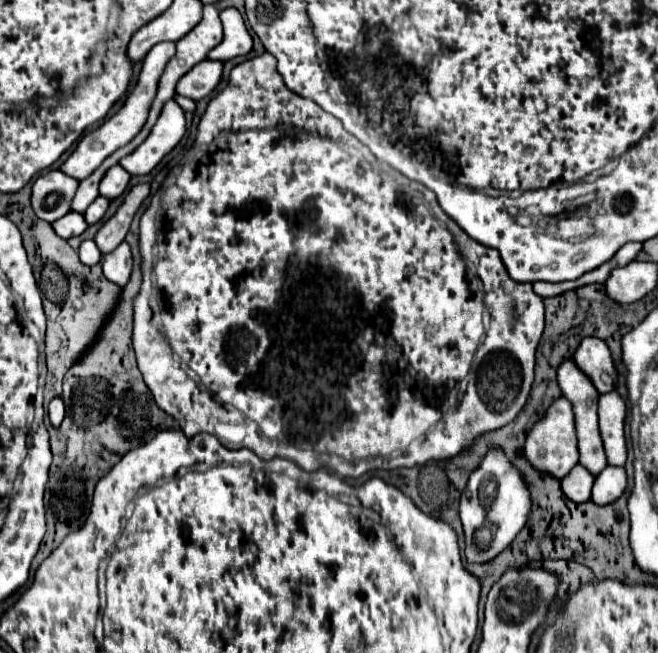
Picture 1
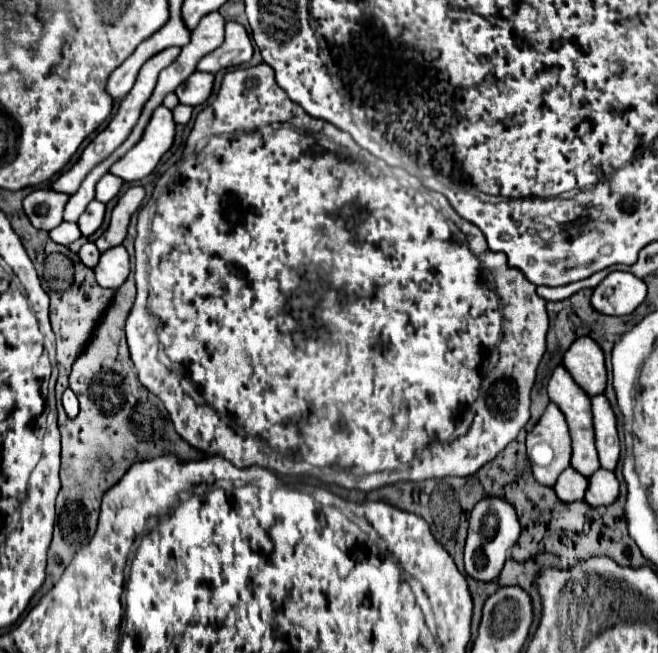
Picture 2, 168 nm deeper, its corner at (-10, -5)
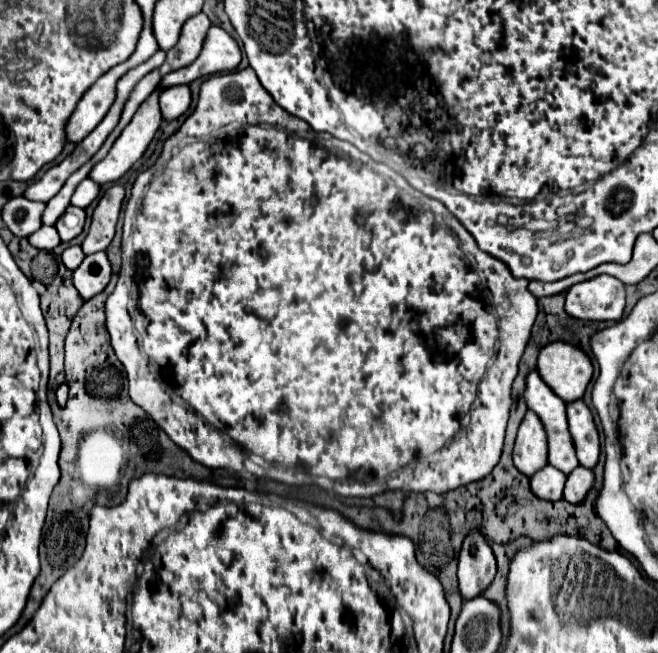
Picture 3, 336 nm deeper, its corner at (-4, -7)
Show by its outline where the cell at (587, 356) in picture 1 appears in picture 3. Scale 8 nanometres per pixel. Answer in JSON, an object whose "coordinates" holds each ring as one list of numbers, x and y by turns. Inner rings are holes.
{"coordinates":[[554,342,540,350,538,368,542,380,564,400,580,400,594,376,590,356,568,342]]}

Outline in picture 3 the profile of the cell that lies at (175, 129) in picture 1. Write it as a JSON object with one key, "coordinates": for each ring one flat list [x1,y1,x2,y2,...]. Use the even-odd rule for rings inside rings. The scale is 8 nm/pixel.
{"coordinates":[[154,92,146,102,142,102,142,106,140,106,138,112,134,114,132,122,122,130,120,138,114,142,112,150,108,152,108,156,92,168,90,178,92,178,94,182,98,182,98,184,102,184,102,186,116,182,118,178,122,178,122,176,144,156,146,148,150,146,152,138,156,136,156,132,158,132,158,128,160,128,160,124,162,124,162,112,160,112,160,106,158,106,158,98,160,98,160,92]]}

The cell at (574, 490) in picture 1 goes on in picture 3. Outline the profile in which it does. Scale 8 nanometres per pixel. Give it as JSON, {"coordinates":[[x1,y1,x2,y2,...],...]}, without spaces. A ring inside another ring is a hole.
{"coordinates":[[546,466,530,478,530,486,538,498,556,502,556,500,562,500,564,496,564,478,566,476,560,470]]}

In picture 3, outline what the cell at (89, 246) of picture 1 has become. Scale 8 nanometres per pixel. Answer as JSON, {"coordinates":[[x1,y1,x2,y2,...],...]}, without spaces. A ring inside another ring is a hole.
{"coordinates":[[70,246,70,248,66,248,64,254,62,254,62,262,66,264,66,268,76,270,76,268,80,266,80,262,84,260,84,256,86,256,86,254,82,252,80,246]]}

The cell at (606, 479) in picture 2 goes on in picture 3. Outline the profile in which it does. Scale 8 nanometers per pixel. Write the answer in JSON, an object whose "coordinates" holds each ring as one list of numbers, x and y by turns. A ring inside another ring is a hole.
{"coordinates":[[578,466,572,474,568,474,566,488,564,488,564,500,570,504,580,504,580,500,588,496,592,486,594,486,594,472]]}

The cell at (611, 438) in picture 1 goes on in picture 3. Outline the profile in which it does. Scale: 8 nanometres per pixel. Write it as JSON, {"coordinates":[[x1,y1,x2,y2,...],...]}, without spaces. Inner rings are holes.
{"coordinates":[[584,400,568,404,568,424,580,466,594,468,600,458,600,434,594,424,594,416]]}

